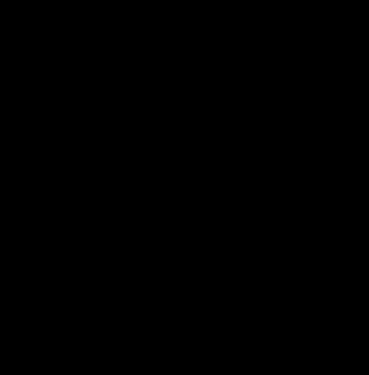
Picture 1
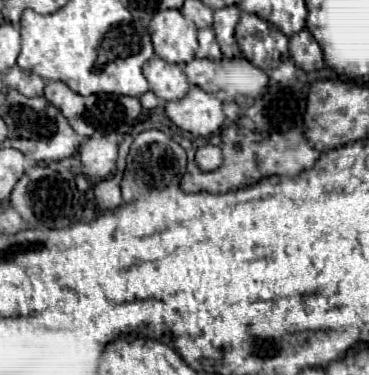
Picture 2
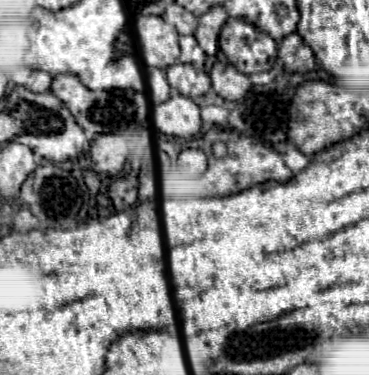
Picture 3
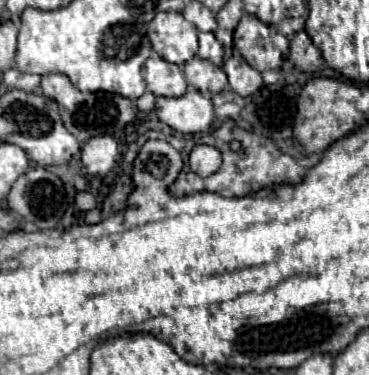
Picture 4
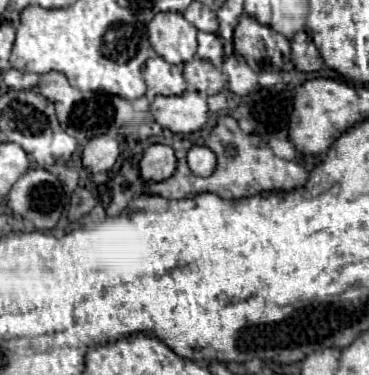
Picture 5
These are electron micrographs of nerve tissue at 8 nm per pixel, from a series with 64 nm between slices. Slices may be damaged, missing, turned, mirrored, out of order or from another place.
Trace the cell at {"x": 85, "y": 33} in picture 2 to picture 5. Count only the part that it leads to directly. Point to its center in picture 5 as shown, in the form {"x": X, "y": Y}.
{"x": 95, "y": 42}

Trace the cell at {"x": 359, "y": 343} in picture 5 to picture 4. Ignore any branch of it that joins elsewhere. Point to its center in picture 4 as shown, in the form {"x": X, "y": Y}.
{"x": 363, "y": 370}

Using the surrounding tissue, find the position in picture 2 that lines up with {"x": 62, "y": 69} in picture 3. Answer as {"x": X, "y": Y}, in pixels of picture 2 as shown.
{"x": 52, "y": 71}

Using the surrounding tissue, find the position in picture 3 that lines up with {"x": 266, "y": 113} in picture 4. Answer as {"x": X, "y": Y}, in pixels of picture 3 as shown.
{"x": 251, "y": 117}

